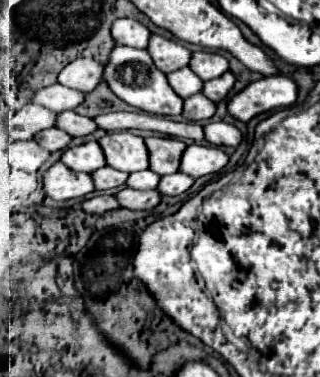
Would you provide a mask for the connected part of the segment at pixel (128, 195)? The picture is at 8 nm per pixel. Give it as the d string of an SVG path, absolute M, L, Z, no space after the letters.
M123 188L117 194L117 200L123 208L129 210L151 210L161 202L161 192L159 190L131 190Z

